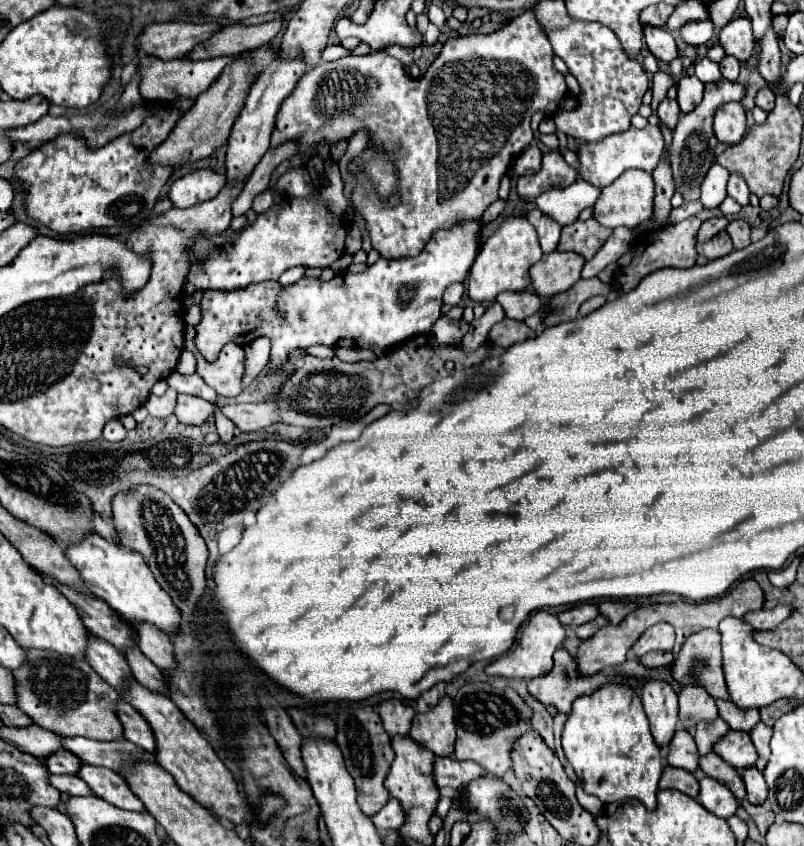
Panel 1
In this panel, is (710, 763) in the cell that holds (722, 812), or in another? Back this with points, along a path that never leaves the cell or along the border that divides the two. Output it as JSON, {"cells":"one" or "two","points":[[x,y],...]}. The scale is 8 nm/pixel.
{"cells":"two","points":[[699,773],[704,773],[709,778],[715,779],[717,782],[721,782],[722,785],[727,786],[740,802]]}

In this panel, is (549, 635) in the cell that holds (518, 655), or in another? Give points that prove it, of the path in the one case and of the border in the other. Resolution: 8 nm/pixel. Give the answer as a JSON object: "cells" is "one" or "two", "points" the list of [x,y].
{"cells":"one","points":[[534,647]]}

